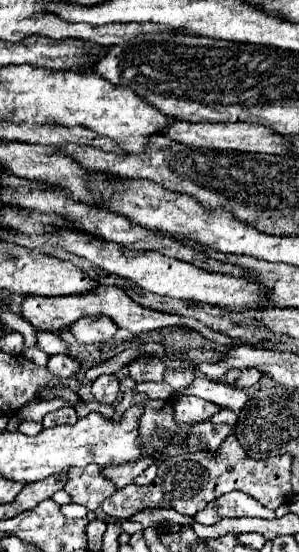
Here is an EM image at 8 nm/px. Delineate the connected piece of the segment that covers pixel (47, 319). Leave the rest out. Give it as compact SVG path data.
M98 286L96 290L88 290L84 294L72 294L72 296L60 296L60 298L44 298L44 296L26 296L26 300L22 302L22 316L38 330L44 330L44 332L54 332L58 334L60 330L72 326L76 320L84 318L84 316L100 316L100 314L106 314L110 316L118 328L126 328L126 330L132 330L132 332L144 332L144 330L154 330L154 328L164 328L164 326L174 326L174 324L180 324L180 326L188 326L196 332L200 332L202 336L214 340L216 344L222 344L226 348L230 346L236 346L238 342L220 334L220 332L214 332L210 328L206 328L204 324L200 324L198 320L194 318L184 318L184 316L176 316L176 314L166 314L166 312L156 312L156 310L148 310L148 308L142 308L140 304L136 304L124 290L120 288L114 288L114 286Z

